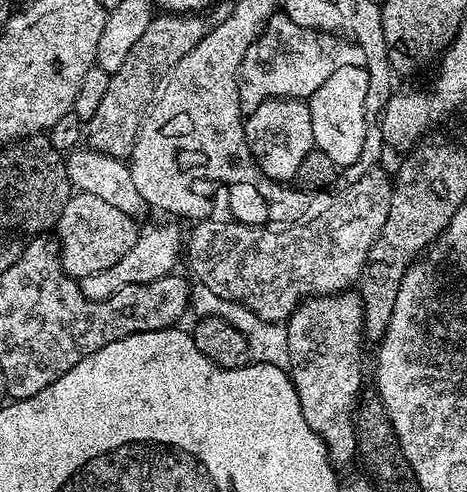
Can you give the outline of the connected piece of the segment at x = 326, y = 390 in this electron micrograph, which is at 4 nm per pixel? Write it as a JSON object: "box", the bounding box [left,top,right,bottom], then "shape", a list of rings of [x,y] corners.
{"box":[286,292,364,466],"shape":[[[359,292],[332,293],[328,297],[309,297],[302,301],[286,322],[290,361],[286,370],[302,407],[302,419],[322,439],[333,466],[348,465],[358,457],[356,411],[360,393],[360,341],[364,337],[364,308]]]}

